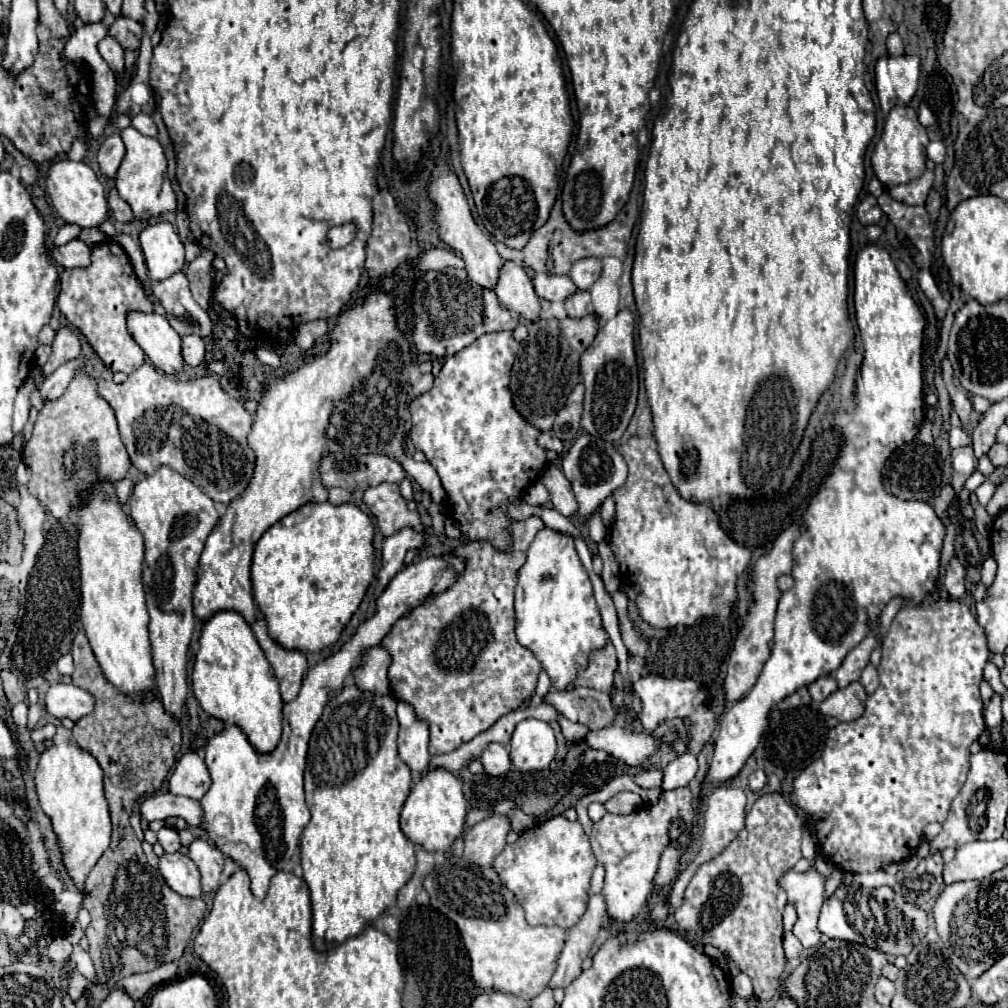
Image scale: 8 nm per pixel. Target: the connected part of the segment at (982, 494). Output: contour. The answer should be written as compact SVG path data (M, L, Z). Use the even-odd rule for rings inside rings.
M986 482L986 484L982 484L982 486L978 486L976 488L976 496L978 496L978 502L982 504L982 506L986 506L988 502L990 502L990 498L994 496L994 484L990 484L990 482Z

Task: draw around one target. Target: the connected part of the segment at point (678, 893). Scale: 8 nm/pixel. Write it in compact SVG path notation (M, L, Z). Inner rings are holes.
M720 784L720 786L714 786L708 794L708 800L706 800L706 808L704 808L704 844L702 844L702 850L700 854L688 864L686 872L682 872L672 888L672 894L670 894L670 906L672 908L678 908L678 904L682 904L682 896L684 896L684 890L686 890L686 884L690 882L690 878L694 876L694 872L698 870L700 864L712 860L716 854L720 854L734 838L736 834L742 830L744 826L744 808L746 808L746 794L742 792L742 788L738 786L726 786L726 784Z

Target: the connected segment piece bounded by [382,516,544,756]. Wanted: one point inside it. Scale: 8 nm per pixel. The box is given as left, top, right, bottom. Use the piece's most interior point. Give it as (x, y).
(455, 658)

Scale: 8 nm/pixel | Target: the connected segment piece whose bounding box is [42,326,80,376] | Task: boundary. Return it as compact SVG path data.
M60 326L60 330L56 332L56 338L52 342L52 354L48 358L48 362L42 366L42 374L52 374L60 364L70 362L74 358L80 356L80 338L78 334L68 328L68 326Z

